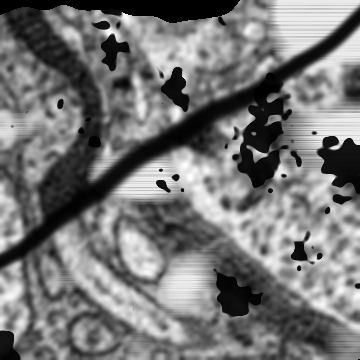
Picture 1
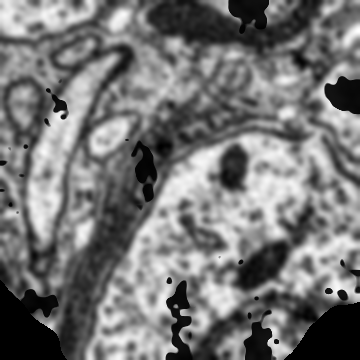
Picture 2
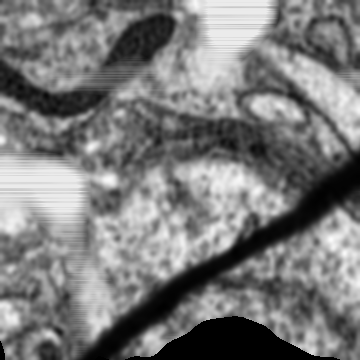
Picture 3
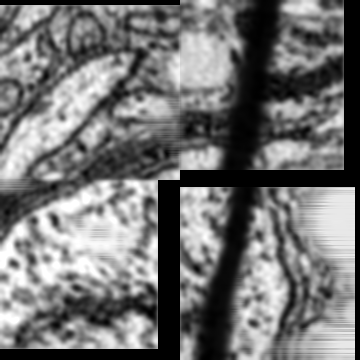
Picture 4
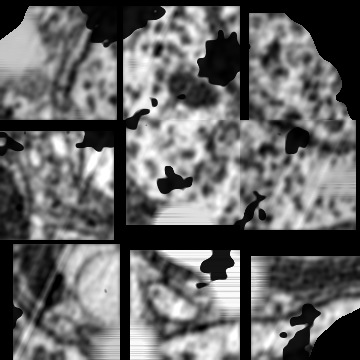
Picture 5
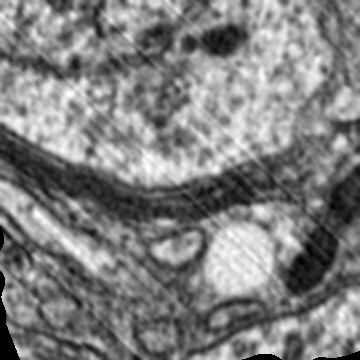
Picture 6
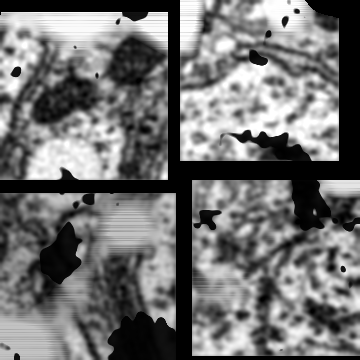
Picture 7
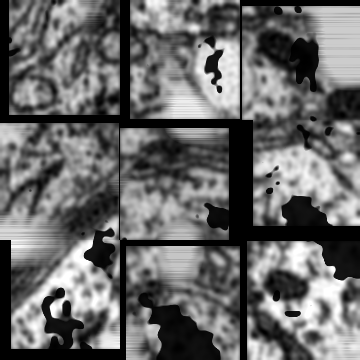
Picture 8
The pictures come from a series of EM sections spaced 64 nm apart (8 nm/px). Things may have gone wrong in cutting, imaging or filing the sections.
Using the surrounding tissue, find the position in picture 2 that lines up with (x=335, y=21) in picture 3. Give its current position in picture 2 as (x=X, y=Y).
(x=11, y=87)

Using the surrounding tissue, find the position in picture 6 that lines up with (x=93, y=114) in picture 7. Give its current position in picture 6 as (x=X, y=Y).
(x=299, y=234)

